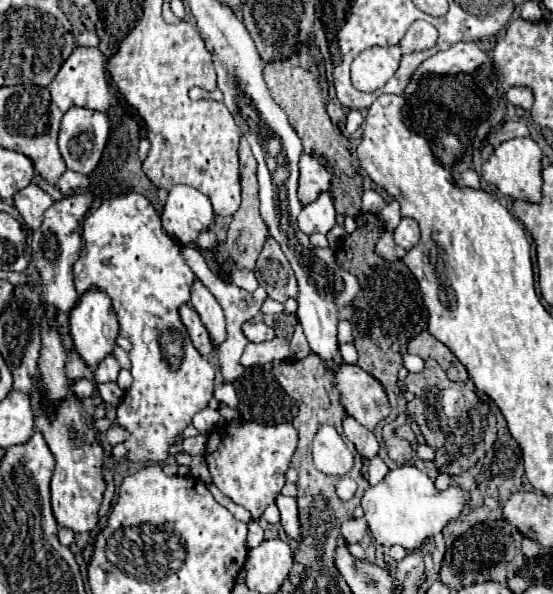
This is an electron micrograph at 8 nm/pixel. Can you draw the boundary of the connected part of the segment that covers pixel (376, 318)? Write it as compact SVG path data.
M361 213L355 217L355 221L357 223L355 231L344 238L339 249L335 251L335 255L337 255L337 263L343 269L355 273L357 279L361 281L361 295L355 301L357 305L349 305L339 311L339 319L347 319L355 329L355 349L359 353L357 365L381 381L381 385L385 387L385 391L389 395L390 405L393 405L390 417L383 420L374 430L375 435L379 438L379 457L392 470L398 465L388 457L379 431L382 431L384 424L394 420L398 414L407 410L407 401L397 384L399 369L403 367L401 345L411 341L415 335L415 325L421 321L421 313L423 313L423 299L421 299L419 285L411 271L409 271L409 287L407 287L407 265L403 261L389 263L375 253L373 247L381 233L385 231L383 225L378 225L383 223L378 216L373 213Z

